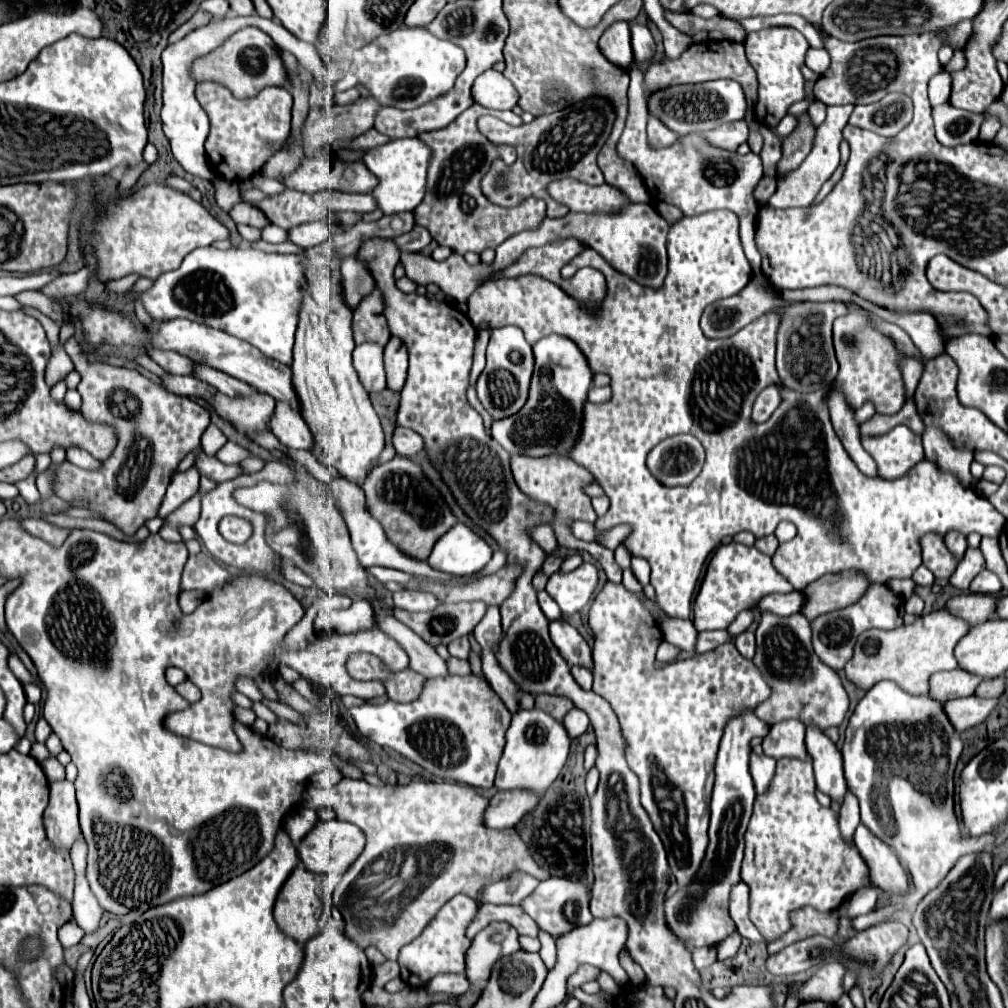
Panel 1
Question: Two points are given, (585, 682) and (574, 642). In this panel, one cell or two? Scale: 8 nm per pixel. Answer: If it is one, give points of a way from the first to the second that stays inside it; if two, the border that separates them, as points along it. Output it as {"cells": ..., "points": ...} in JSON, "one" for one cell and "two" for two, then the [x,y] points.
{"cells":"two","points":[[570,666],[581,665],[587,667],[591,672],[593,672]]}

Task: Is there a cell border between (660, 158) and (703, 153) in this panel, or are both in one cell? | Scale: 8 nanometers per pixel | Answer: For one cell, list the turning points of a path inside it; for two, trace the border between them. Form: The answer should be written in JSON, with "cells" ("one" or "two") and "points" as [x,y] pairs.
{"cells":"one","points":[[682,160]]}

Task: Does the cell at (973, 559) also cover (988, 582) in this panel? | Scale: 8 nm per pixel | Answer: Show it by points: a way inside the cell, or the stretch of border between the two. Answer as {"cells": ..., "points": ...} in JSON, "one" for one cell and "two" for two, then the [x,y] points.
{"cells":"two","points":[[968,591],[969,584],[974,580],[974,577],[976,577],[976,575],[979,575],[986,568]]}

